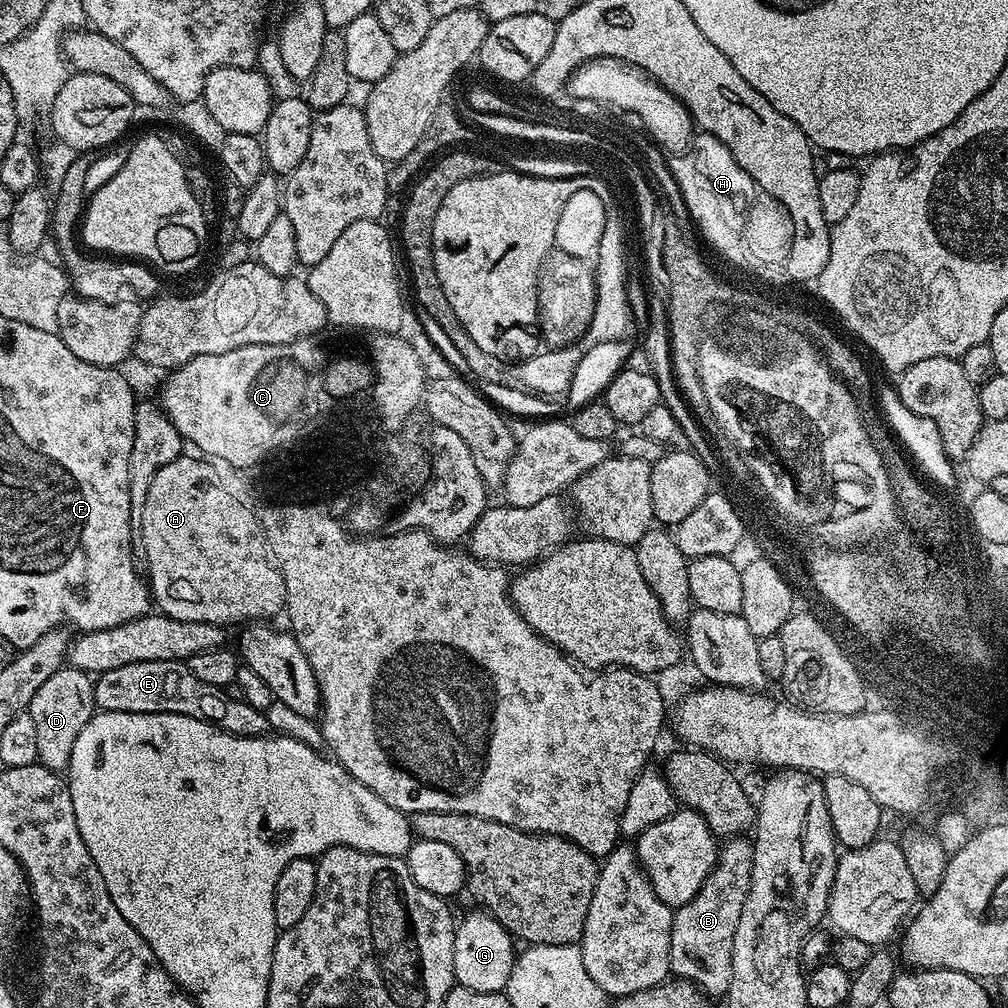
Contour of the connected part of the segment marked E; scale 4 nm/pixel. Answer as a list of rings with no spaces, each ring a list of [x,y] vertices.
[[[183,660],[174,662],[130,662],[130,666],[118,666],[118,670],[106,670],[95,677],[92,689],[96,707],[101,712],[129,712],[130,714],[182,714],[186,718],[198,718],[213,724],[235,736],[269,735],[268,712],[254,710],[250,702],[229,698],[224,689],[201,682],[190,674]]]

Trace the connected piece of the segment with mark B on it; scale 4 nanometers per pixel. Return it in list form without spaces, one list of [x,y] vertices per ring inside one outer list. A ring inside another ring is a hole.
[[[728,838],[719,845],[716,865],[706,878],[706,882],[686,902],[686,906],[675,909],[672,917],[672,937],[670,938],[670,972],[673,977],[689,980],[709,998],[727,997],[732,977],[732,955],[734,954],[734,934],[738,930],[738,918],[742,918],[742,906],[746,906],[746,894],[750,894],[750,878],[754,870],[754,850],[748,838]]]

